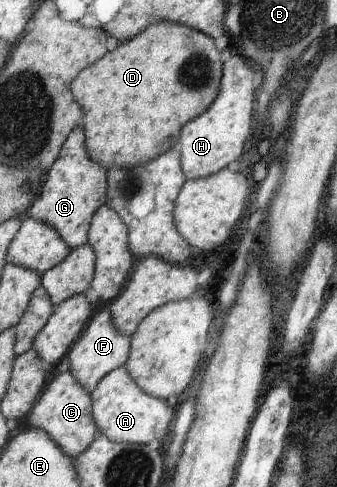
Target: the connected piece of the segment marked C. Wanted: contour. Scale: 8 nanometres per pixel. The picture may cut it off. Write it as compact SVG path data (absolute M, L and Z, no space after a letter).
M64 366L60 367L60 373L48 384L46 391L41 393L41 397L32 408L31 415L29 415L29 425L48 433L67 456L70 456L73 460L76 459L100 435L93 416L91 393L81 386L73 372Z

